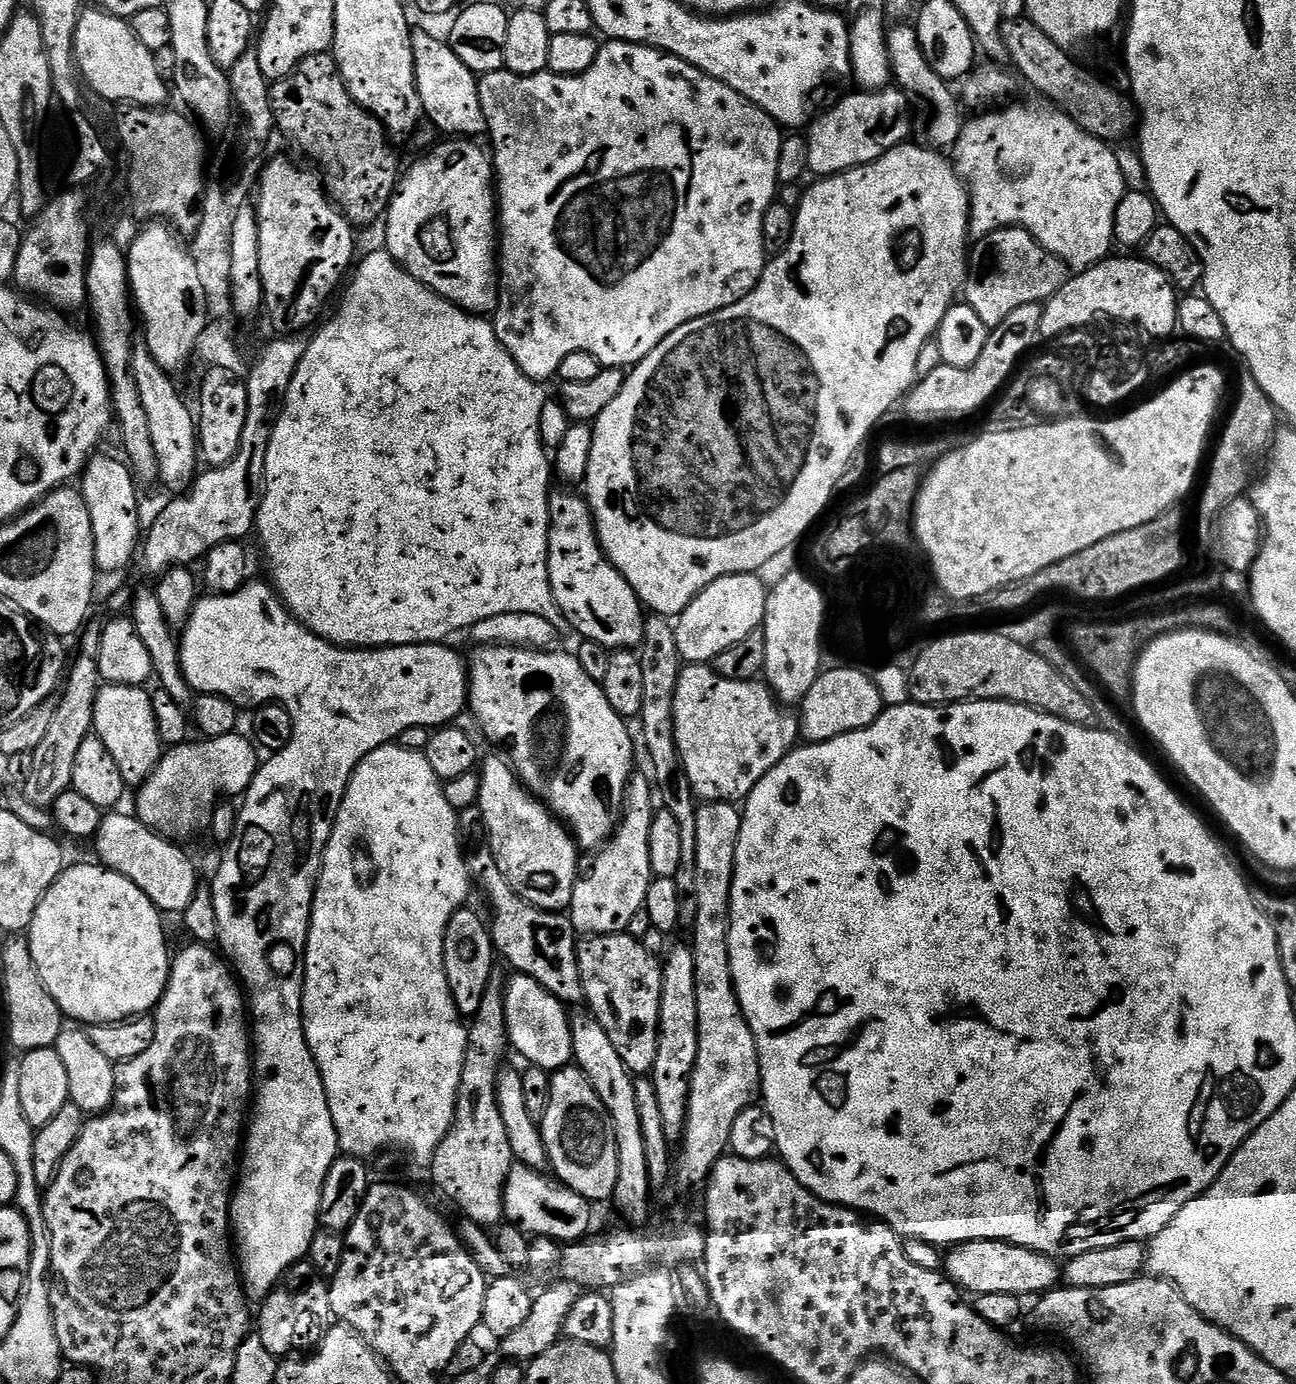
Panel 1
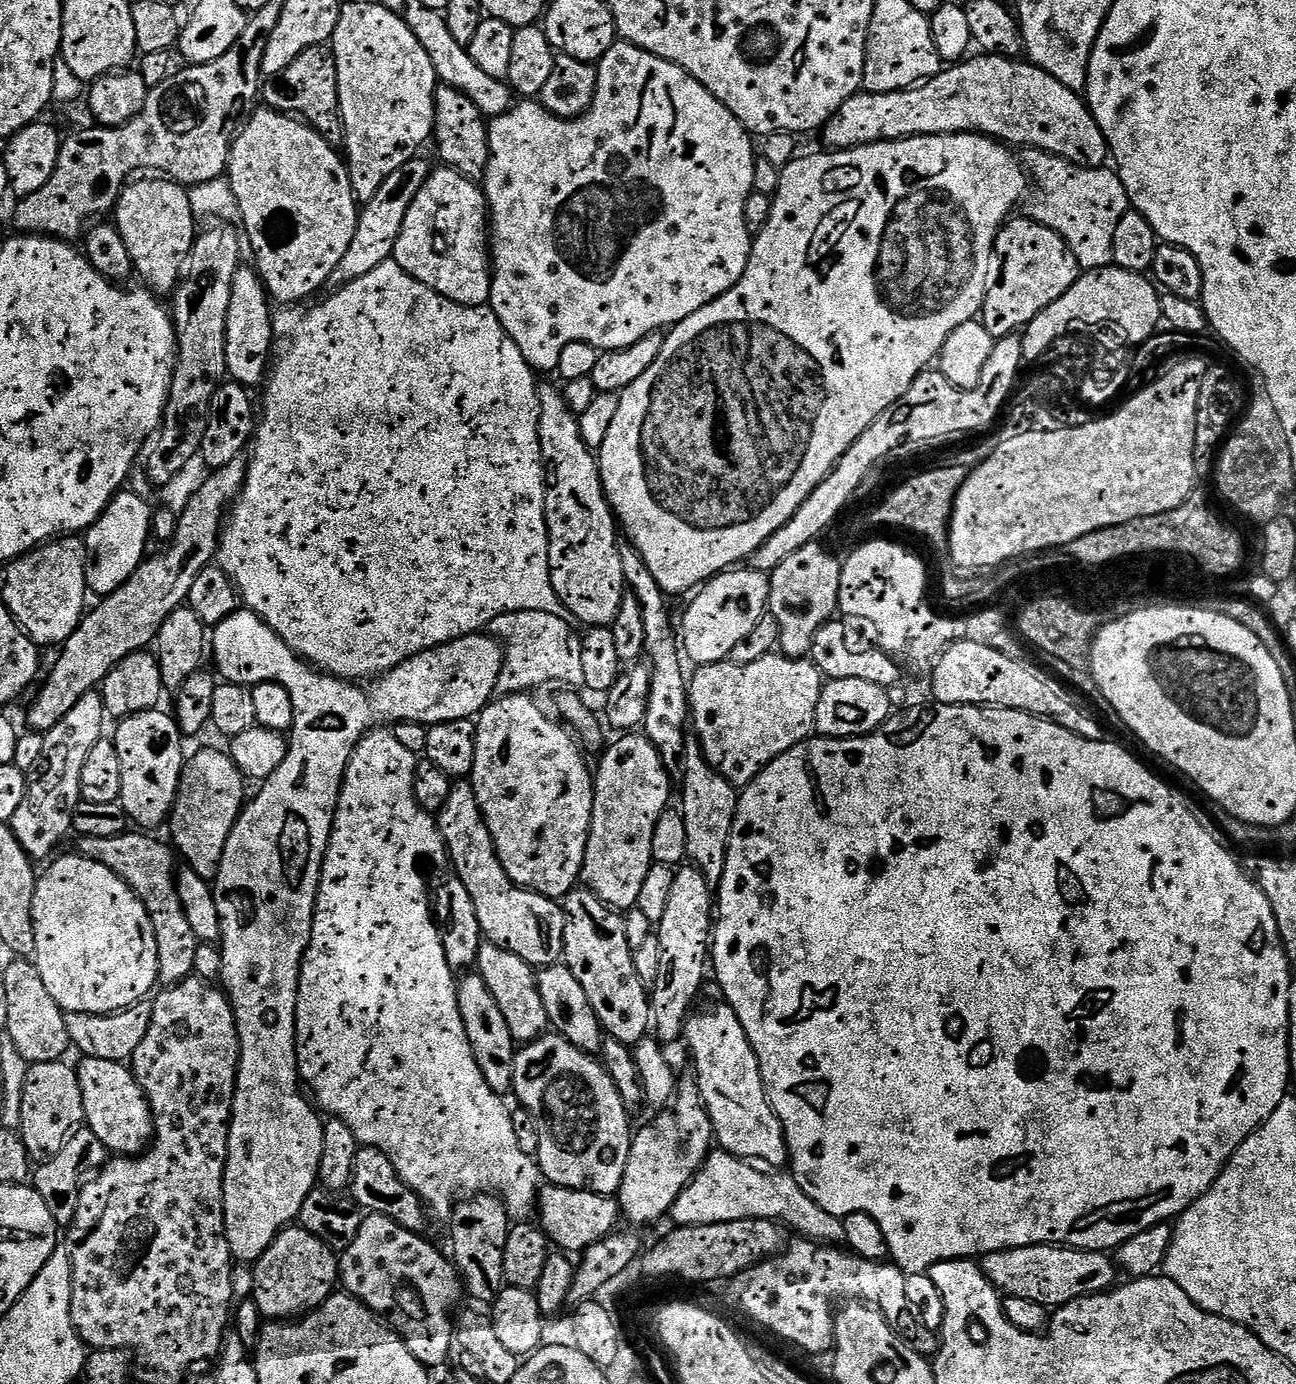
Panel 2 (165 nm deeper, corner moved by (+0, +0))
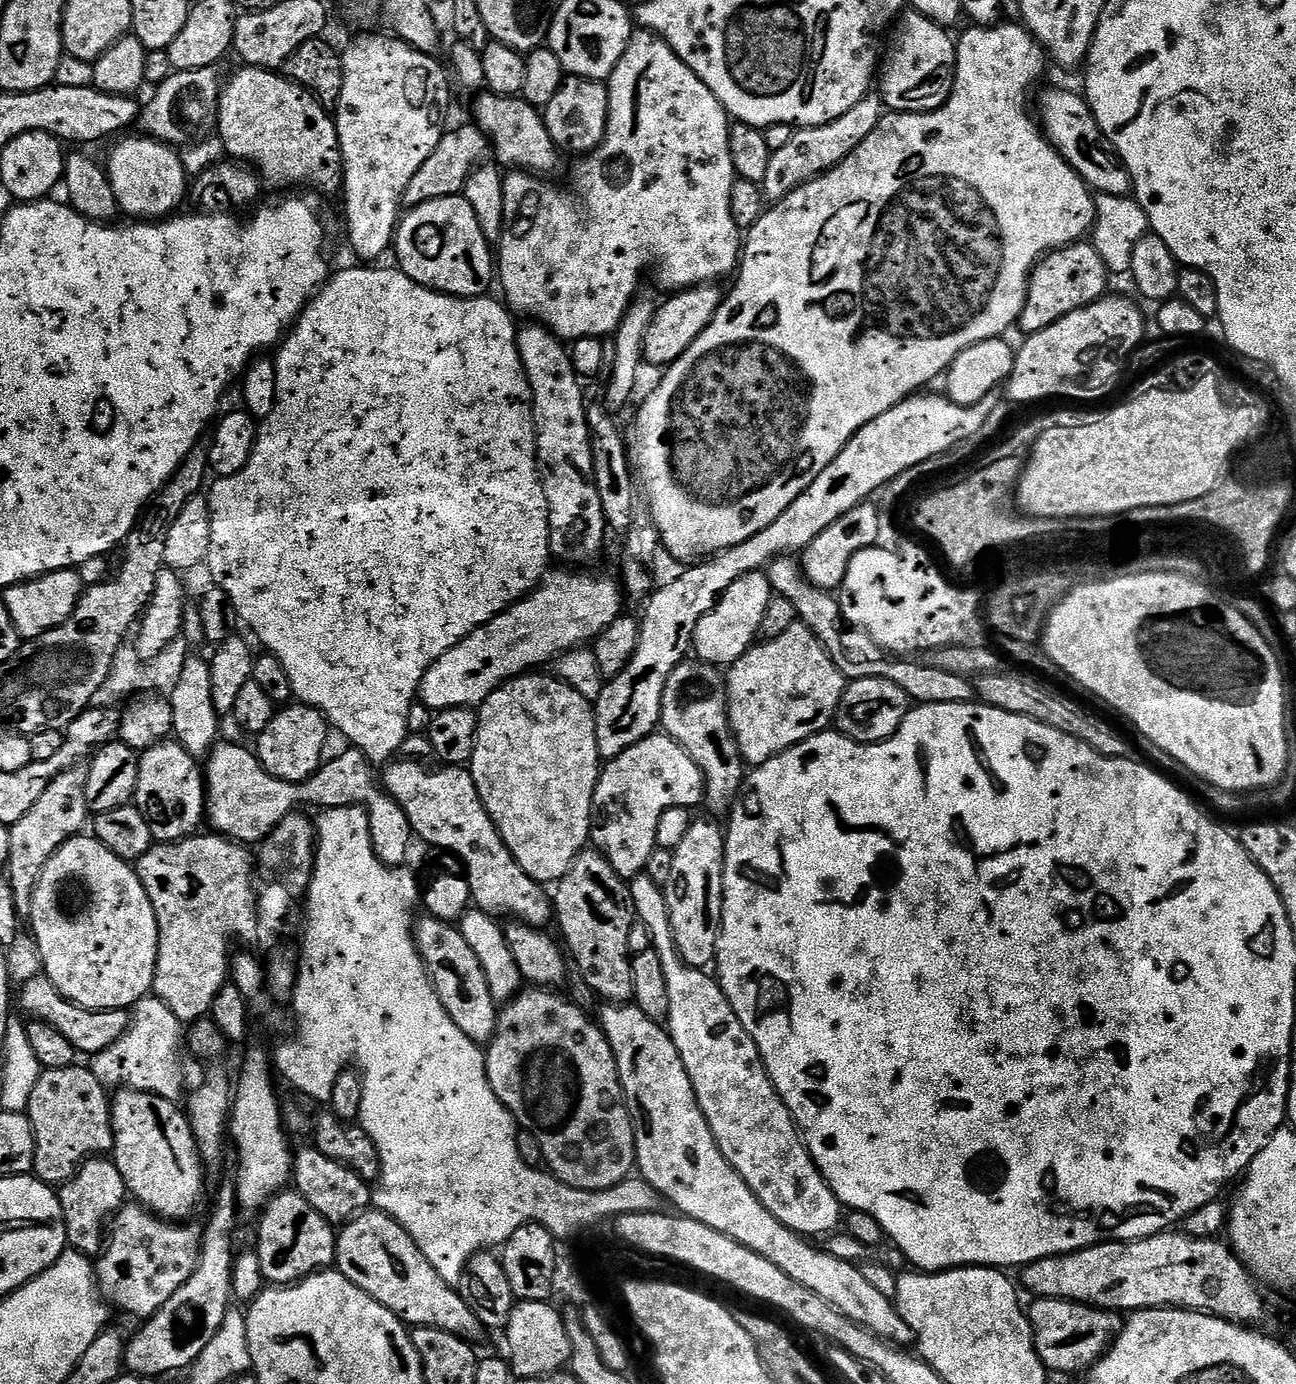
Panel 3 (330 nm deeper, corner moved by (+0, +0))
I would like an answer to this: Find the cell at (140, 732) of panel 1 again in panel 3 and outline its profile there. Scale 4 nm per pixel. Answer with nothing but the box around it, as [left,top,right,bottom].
[134,738,206,841]

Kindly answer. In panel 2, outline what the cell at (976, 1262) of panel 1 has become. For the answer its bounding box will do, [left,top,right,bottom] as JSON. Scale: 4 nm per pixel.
[983,1244,1118,1310]

